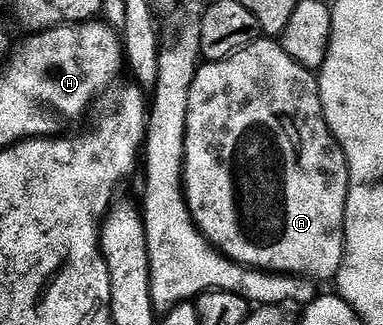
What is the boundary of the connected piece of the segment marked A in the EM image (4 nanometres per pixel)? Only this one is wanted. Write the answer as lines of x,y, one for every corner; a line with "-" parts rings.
259,37
255,43
250,43
234,55
229,55
227,59
221,59
215,63
203,62
191,82
188,103
198,103
198,107
206,107
206,103
226,103
226,107
230,107
230,111
226,111
226,115
222,115
222,111
218,111
218,119
214,119
214,115
210,115
210,111
198,111
198,119
194,119
194,115
190,113
187,114
186,135
202,135
202,131
226,131
226,135
214,135
214,139
202,139
202,147
198,147
198,143
194,143
194,139
186,139
185,187
194,187
194,179
198,179
198,175
202,175
202,171
206,171
206,183
210,183
210,187
222,187
222,191
214,191
214,195
210,195
210,199
206,199
206,203
214,203
214,207
230,207
230,203
238,203
238,199
242,199
242,203
246,203
246,211
242,211
242,215
238,215
238,223
234,223
234,219
230,219
230,215
206,215
206,219
202,219
202,215
198,215
194,221
202,234
226,258
245,264
249,268
281,272
284,275
299,275
315,281
333,280
337,276
338,270
342,268
342,258
346,252
346,202
350,188
350,166
346,160
346,154
342,151
342,146
334,140
334,135
326,124
315,72
292,61
292,57
288,57
288,53
284,53
281,42
270,37

